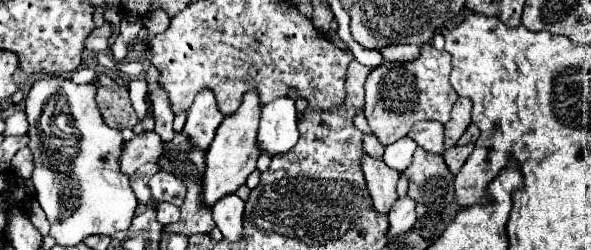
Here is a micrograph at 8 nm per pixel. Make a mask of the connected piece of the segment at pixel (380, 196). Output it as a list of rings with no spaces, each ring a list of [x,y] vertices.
[[[362,155],[362,173],[366,179],[366,187],[372,197],[372,205],[378,213],[388,213],[394,201],[398,199],[396,195],[396,183],[400,173],[386,167],[384,161],[372,159],[370,155]]]

